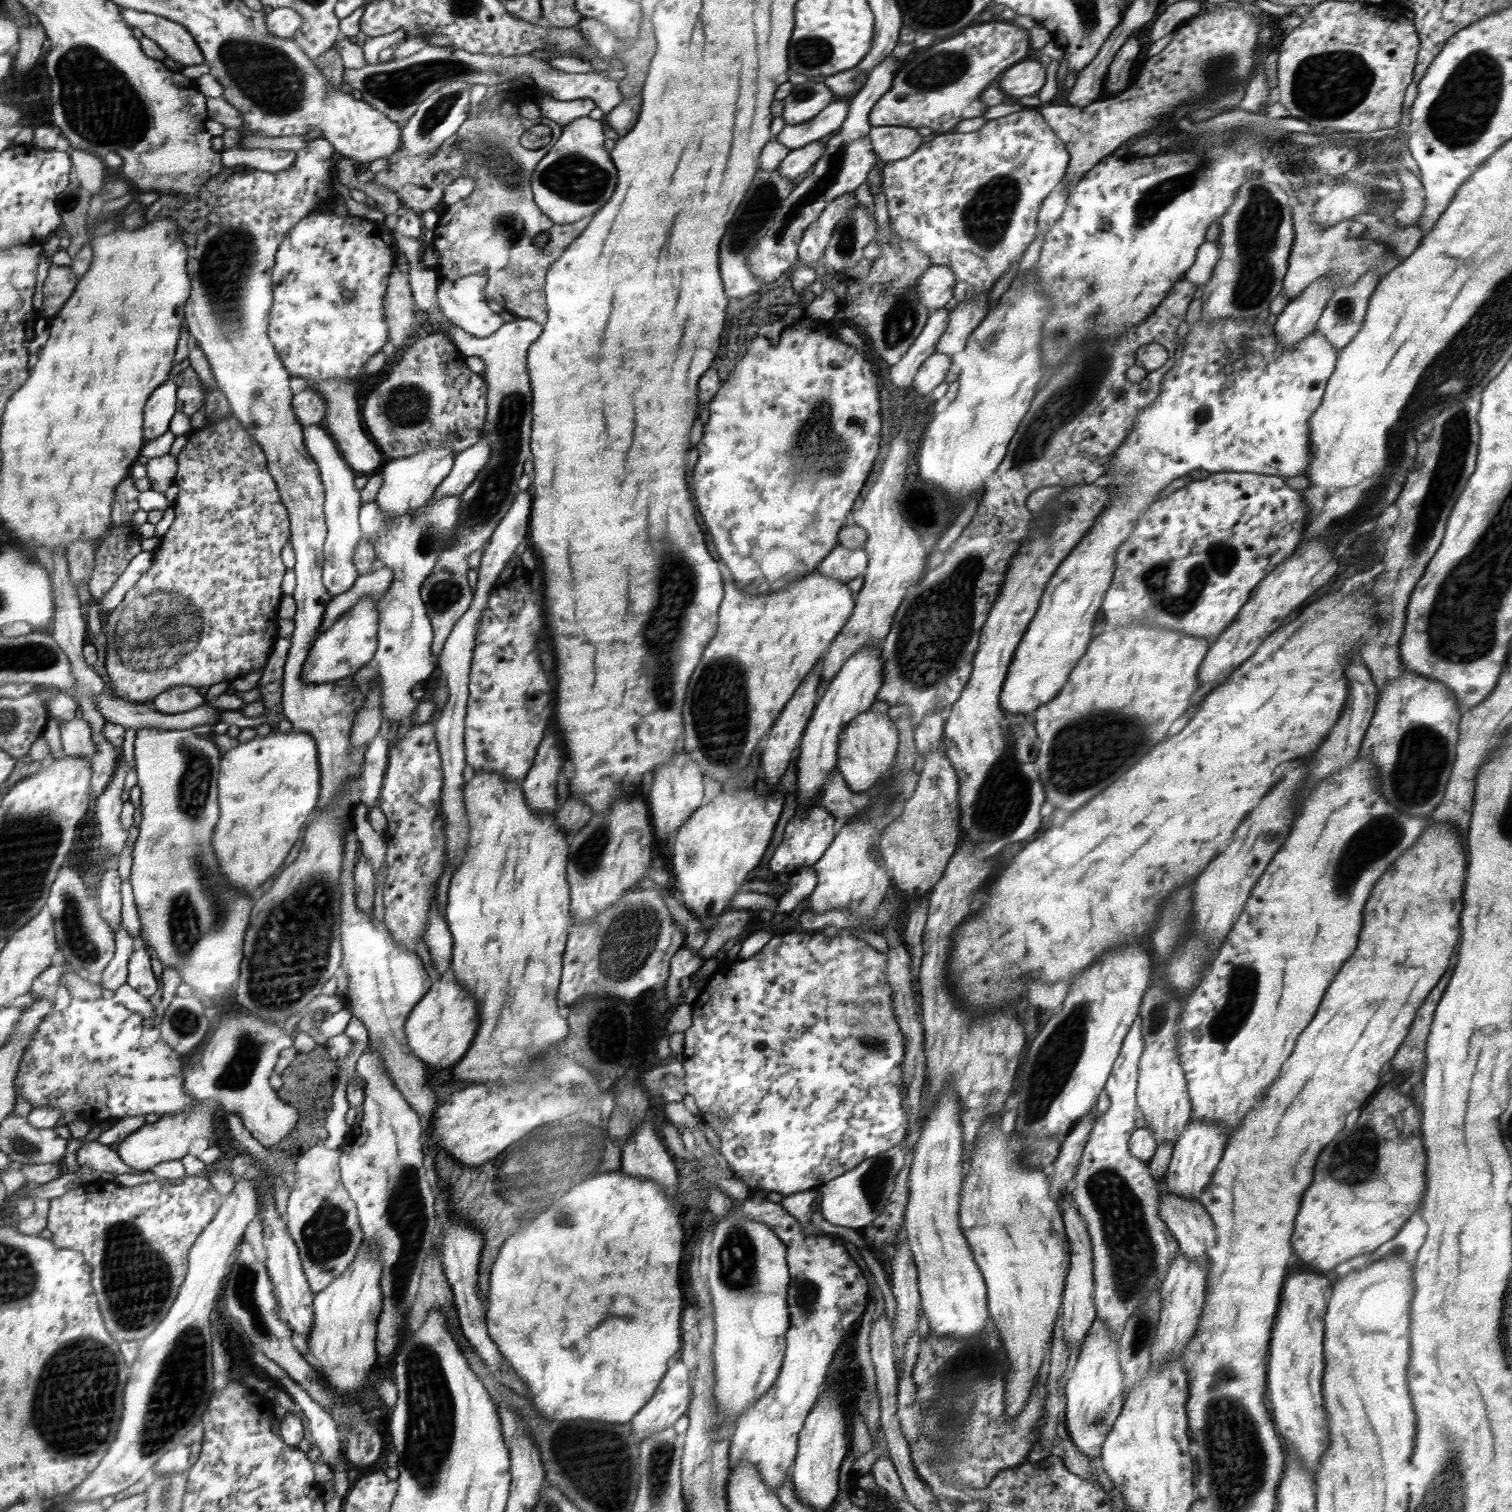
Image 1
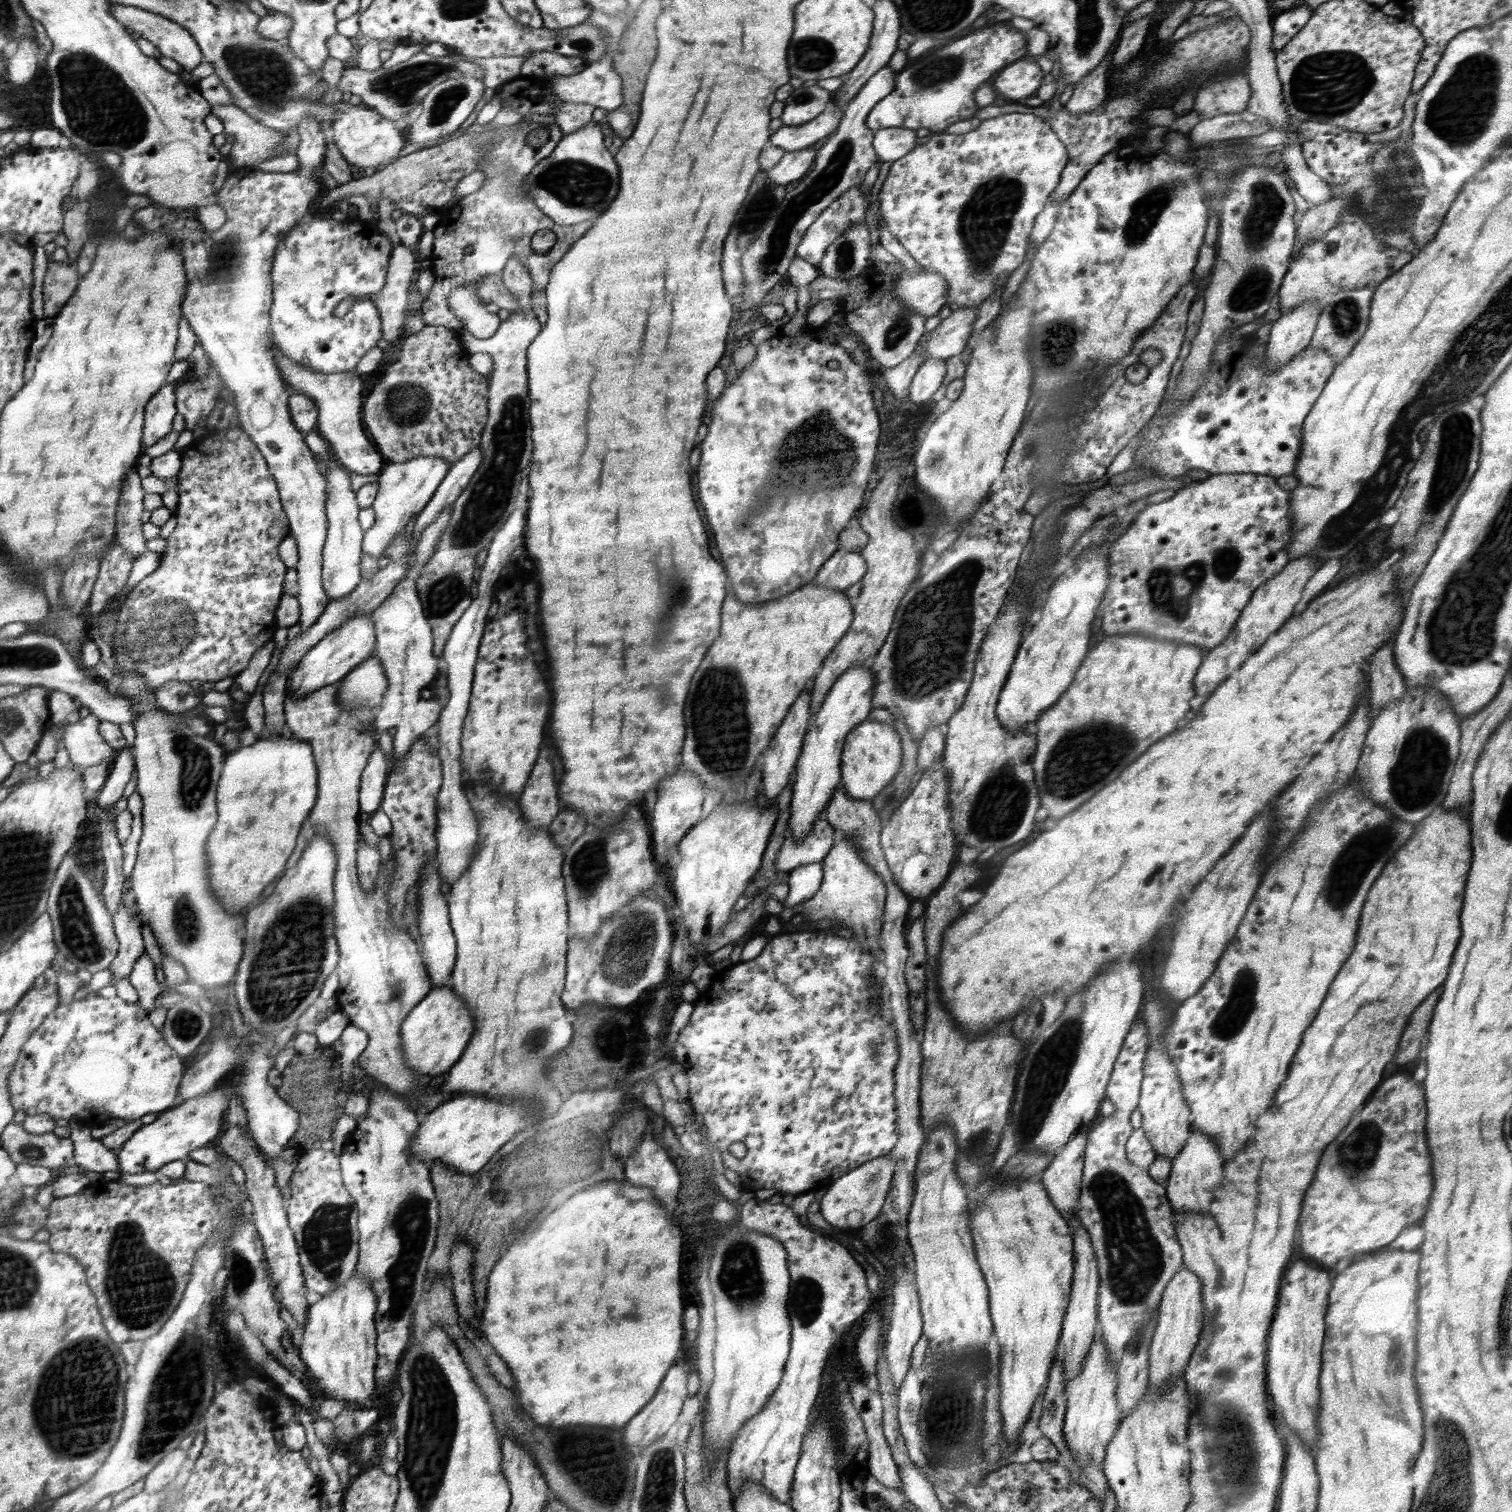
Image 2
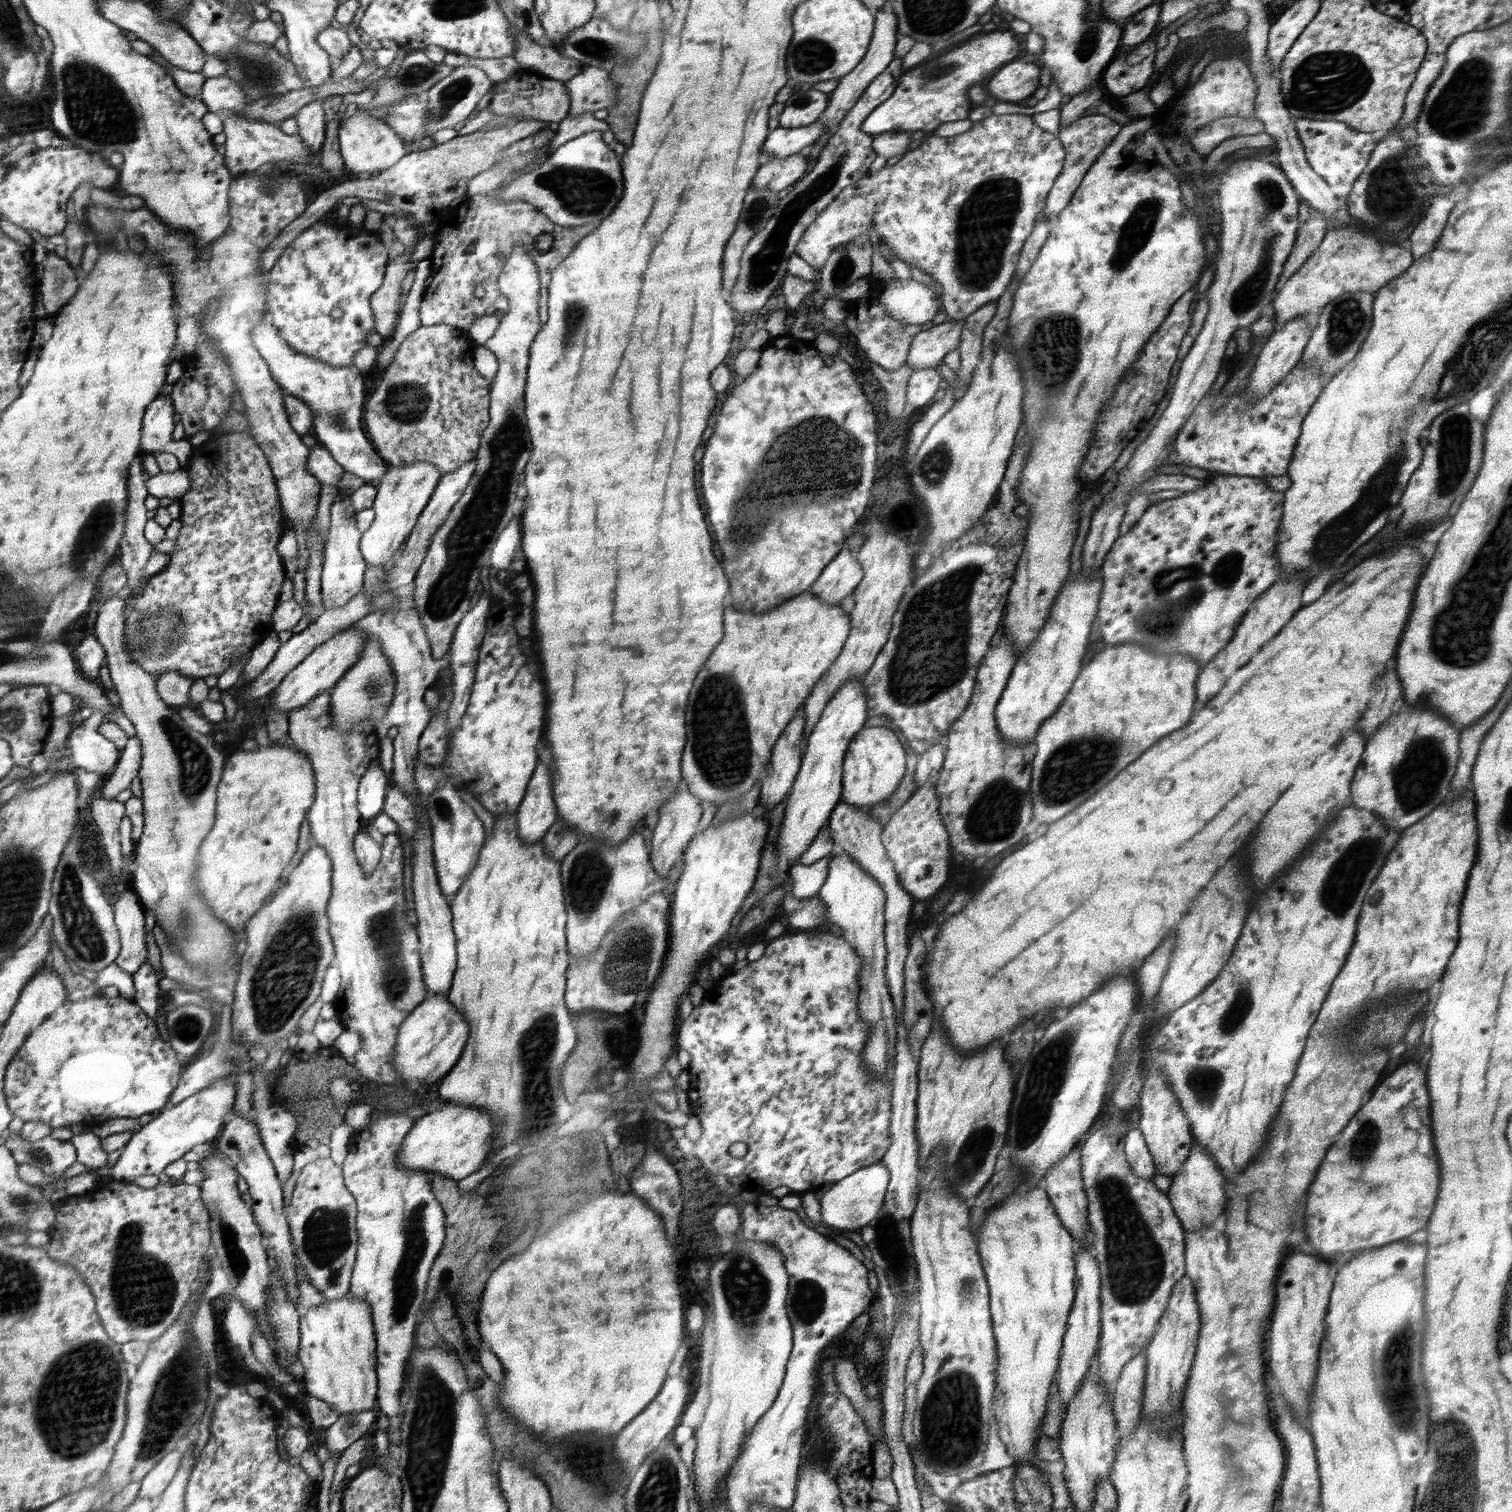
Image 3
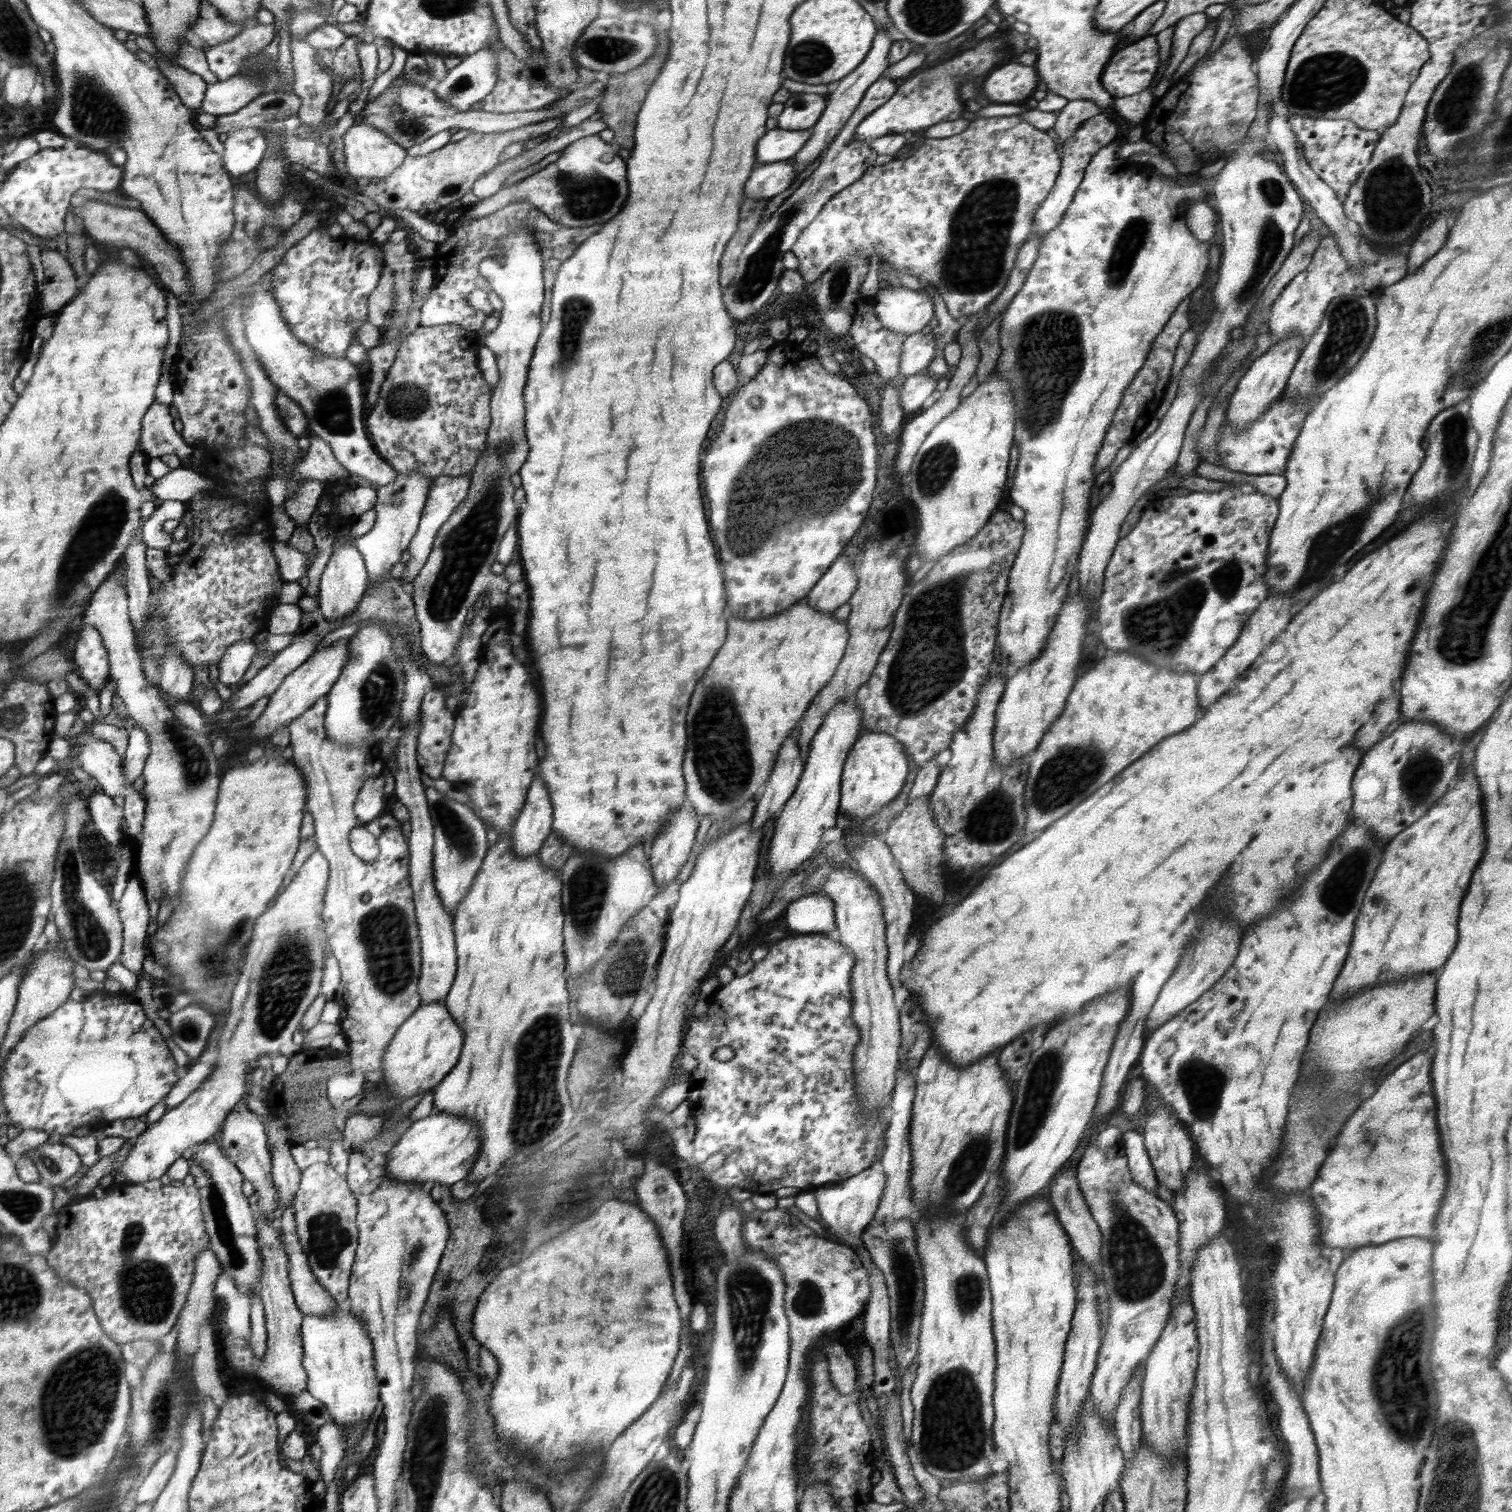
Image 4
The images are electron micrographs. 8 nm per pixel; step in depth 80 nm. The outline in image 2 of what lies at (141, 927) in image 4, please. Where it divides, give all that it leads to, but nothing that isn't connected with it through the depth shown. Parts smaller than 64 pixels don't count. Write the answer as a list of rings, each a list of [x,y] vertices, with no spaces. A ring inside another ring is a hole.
[[[122,904],[112,917],[119,949],[107,970],[111,974],[110,985],[119,978],[128,977],[133,964],[146,954],[141,935],[142,923],[133,919],[131,910]]]

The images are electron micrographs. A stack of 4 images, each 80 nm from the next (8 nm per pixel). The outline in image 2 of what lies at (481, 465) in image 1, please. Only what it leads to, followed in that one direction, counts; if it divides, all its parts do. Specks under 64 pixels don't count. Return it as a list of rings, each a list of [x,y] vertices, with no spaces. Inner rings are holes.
[[[479,446],[453,464],[442,479],[436,494],[429,500],[428,506],[424,507],[414,518],[409,530],[412,533],[421,534],[426,527],[429,527],[439,517],[439,514],[447,506],[451,506],[461,492],[469,486],[470,479],[480,470],[483,460],[484,449]]]

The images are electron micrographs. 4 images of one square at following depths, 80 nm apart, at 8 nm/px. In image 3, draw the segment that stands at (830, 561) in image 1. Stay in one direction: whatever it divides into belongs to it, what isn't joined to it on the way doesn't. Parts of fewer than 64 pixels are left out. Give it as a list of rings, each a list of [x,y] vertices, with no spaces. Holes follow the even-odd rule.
[[[842,550],[822,571],[809,591],[828,604],[841,604],[848,594],[856,590],[864,576],[864,568],[856,553]]]

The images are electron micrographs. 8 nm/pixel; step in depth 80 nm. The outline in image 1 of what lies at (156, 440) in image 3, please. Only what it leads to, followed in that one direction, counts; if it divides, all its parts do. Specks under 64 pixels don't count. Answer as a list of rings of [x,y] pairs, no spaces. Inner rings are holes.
[[[174,378],[166,380],[153,392],[148,404],[145,404],[145,441],[150,442],[169,430],[170,421],[176,414],[177,388]]]

